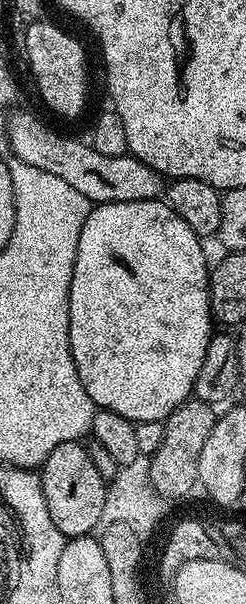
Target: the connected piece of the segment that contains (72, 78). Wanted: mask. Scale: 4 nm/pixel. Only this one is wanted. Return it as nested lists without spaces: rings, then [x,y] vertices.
[[[32,21],[24,31],[24,51],[28,54],[28,67],[36,78],[36,87],[44,103],[56,115],[72,119],[84,111],[88,99],[88,63],[84,60],[84,47],[68,31],[45,21]]]

